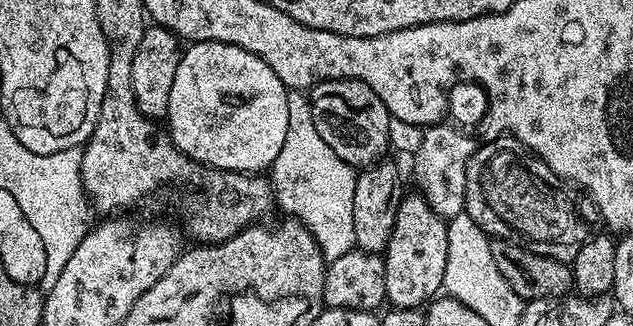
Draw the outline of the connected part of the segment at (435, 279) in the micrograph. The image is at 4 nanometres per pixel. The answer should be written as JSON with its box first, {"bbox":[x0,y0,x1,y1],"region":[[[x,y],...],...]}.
{"bbox":[384,194,448,309],"region":[[[421,194],[413,195],[403,195],[400,210],[396,214],[396,226],[392,226],[392,238],[384,253],[386,262],[384,266],[384,290],[387,301],[395,308],[421,309],[427,302],[433,301],[443,291],[442,279],[448,262],[447,221],[434,213],[432,206],[428,206],[428,202]]]}

